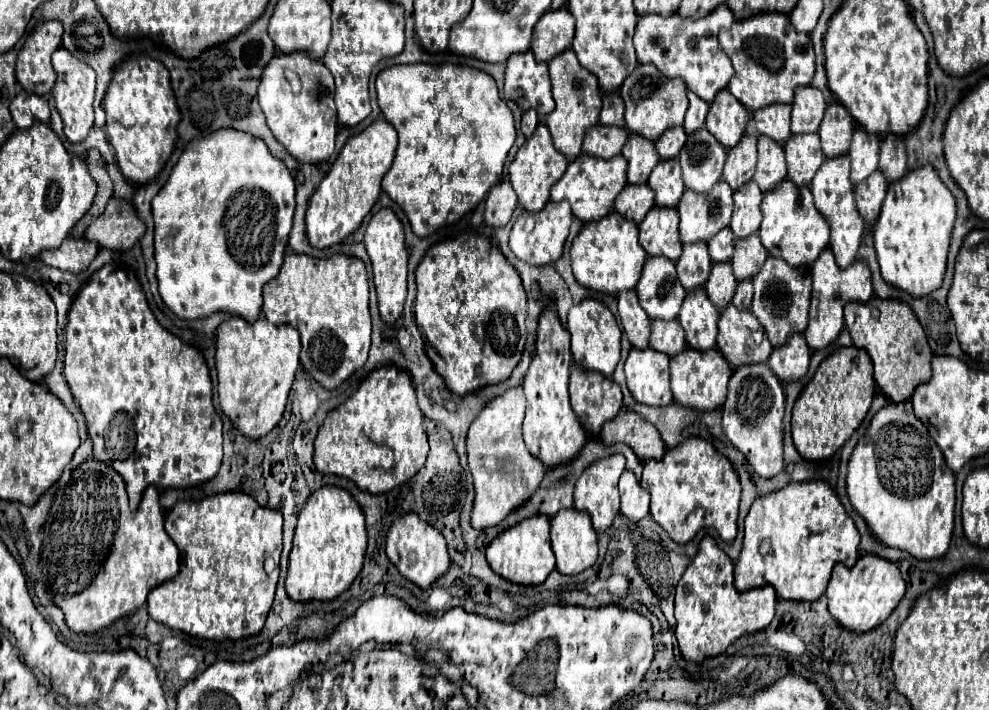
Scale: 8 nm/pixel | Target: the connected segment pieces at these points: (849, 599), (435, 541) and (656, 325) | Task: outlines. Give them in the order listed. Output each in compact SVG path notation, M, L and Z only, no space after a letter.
M862 555L852 569L846 565L836 565L832 569L824 595L828 599L828 611L838 621L838 625L860 633L882 625L904 597L904 591L906 583L896 563L876 555Z
M406 513L392 523L386 537L386 553L388 559L400 571L400 575L412 581L414 585L418 585L420 589L428 589L450 567L450 555L442 533L432 525L426 525L426 521L416 517L416 513Z
M662 319L652 321L650 347L660 351L660 353L666 353L668 357L678 355L686 347L684 329L680 327L680 323L676 319L672 319L672 321L662 321Z

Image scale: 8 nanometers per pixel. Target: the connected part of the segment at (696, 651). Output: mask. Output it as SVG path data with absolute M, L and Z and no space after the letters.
M704 537L694 561L688 565L676 587L676 639L682 657L686 661L702 663L706 657L724 653L738 637L762 631L774 619L776 601L776 591L770 585L738 593L732 585L732 561L712 537Z

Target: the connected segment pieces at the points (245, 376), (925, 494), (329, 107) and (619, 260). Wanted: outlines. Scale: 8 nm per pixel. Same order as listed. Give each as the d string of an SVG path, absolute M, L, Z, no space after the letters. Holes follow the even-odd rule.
M232 317L220 323L216 331L220 407L242 435L260 439L282 419L296 369L300 365L298 353L300 337L290 325L274 327L264 317L254 323L246 323L242 317Z
M910 401L890 403L874 415L866 435L850 457L846 485L852 507L864 517L872 535L880 543L906 551L922 561L938 559L946 553L954 529L954 473L948 469L944 455L928 429L916 419Z
M306 53L276 55L264 69L258 101L266 115L272 135L288 149L288 153L300 163L322 163L334 153L334 139L338 131L336 105L334 105L334 77L320 59L310 59ZM292 69L302 81L302 91L292 93L284 71Z
M616 211L596 223L586 223L576 235L570 253L576 281L588 289L602 291L608 295L618 295L622 291L634 289L640 279L642 265L646 261L646 251L638 243L638 225L626 221Z

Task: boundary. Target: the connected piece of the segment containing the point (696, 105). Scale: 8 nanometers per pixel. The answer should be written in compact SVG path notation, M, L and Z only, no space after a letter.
M688 91L688 113L686 113L686 119L684 119L684 131L688 135L692 135L696 129L704 127L706 113L708 113L708 103L702 101L696 93Z

